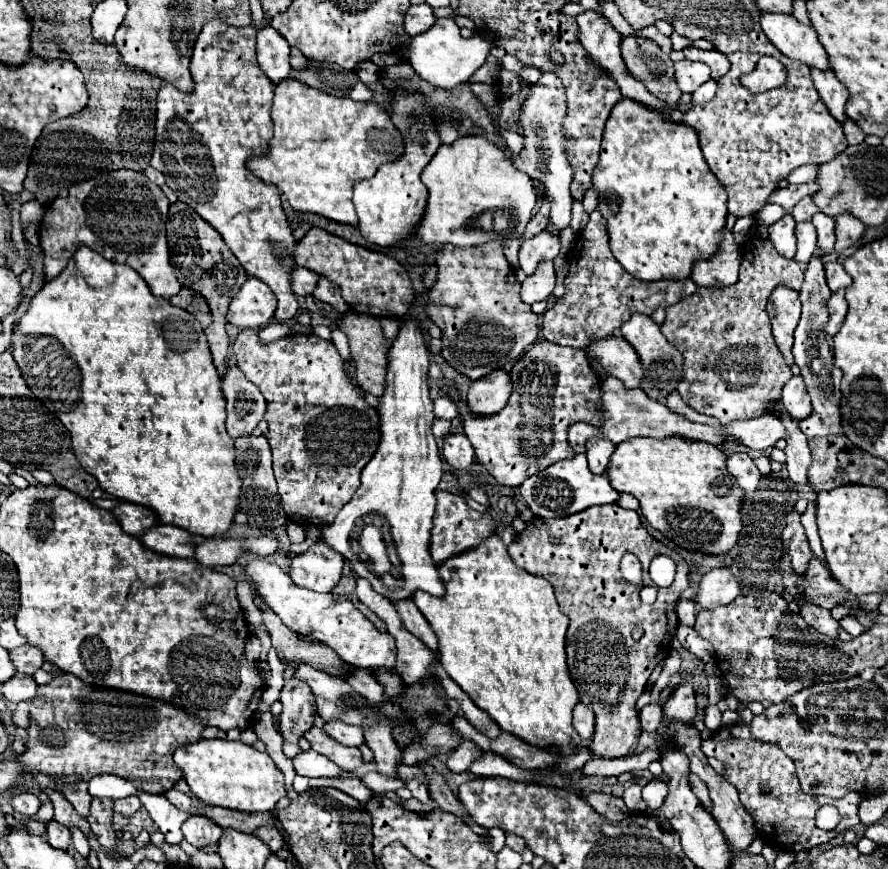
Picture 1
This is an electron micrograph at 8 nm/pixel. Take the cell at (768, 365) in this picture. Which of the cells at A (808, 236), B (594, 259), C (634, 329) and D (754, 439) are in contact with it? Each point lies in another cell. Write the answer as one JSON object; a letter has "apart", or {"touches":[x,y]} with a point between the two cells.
{"A":{"touches":[798,262]},"B":{"touches":[682,298]},"C":{"touches":[668,340]},"D":{"touches":[747,420]}}

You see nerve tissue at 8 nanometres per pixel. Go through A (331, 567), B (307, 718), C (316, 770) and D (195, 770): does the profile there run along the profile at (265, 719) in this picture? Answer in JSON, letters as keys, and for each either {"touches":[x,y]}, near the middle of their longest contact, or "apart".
{"A":"apart","B":{"touches":[279,730]},"C":{"touches":[293,767]},"D":{"touches":[279,770]}}

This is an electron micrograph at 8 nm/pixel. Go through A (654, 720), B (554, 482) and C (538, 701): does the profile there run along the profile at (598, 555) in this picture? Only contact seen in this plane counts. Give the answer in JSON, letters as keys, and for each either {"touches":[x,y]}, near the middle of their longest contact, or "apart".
{"A":{"touches":[639,720]},"B":{"touches":[575,512]},"C":{"touches":[559,610]}}

